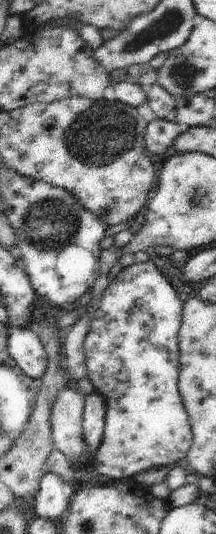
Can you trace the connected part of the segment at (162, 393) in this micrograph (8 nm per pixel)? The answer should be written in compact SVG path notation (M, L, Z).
M151 259L148 262L139 262L123 269L111 282L109 289L105 292L101 307L94 321L93 329L88 335L85 344L89 368L88 375L93 379L95 388L99 389L108 397L109 407L106 434L93 462L93 468L105 475L105 477L110 477L111 479L115 479L115 481L131 480L136 475L139 475L139 473L143 473L143 471L173 465L173 463L181 461L189 451L191 439L193 439L193 435L191 435L191 424L189 423L189 414L187 413L185 402L182 400L182 397L179 397L180 389L177 389L177 375L180 375L181 371L181 353L179 349L177 349L177 331L181 329L183 306L184 303L179 299L177 291L155 264L153 264Z

